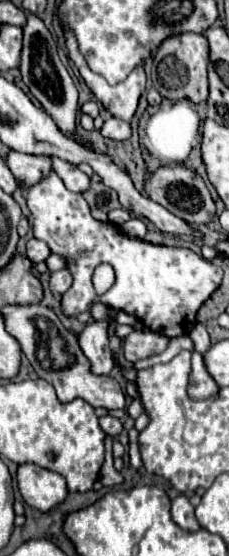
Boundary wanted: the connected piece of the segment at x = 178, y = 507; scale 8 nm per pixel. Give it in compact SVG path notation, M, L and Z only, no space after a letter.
M179 495L171 501L171 517L181 529L187 529L187 531L201 529L195 519L195 507L189 503L189 499L185 495Z

